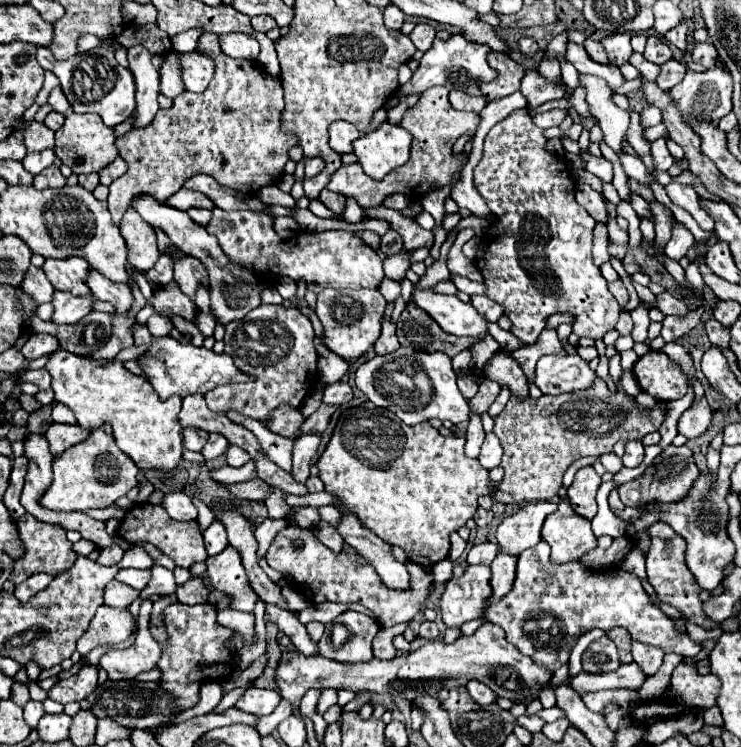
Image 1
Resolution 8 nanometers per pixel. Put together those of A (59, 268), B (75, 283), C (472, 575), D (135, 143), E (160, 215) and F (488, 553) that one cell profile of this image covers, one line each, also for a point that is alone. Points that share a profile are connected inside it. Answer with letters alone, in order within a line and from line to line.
A B
C
D
E
F

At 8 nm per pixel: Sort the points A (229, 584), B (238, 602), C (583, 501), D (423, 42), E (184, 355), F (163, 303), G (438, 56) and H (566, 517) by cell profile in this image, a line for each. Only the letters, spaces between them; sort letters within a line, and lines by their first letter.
A B
C
D
E
F
G
H

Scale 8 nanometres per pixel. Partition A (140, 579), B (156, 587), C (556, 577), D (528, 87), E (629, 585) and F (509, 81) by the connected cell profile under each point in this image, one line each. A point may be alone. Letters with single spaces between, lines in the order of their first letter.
A
B
C E
D
F

